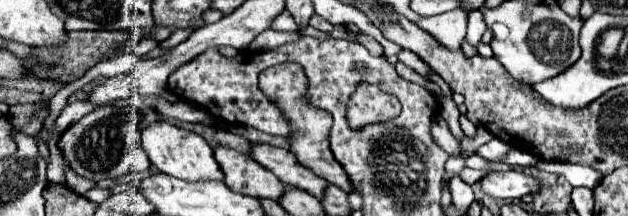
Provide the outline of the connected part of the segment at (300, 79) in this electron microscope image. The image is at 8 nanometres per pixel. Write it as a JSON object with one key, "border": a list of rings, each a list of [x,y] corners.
{"border":[[[295,63],[273,65],[273,67],[265,69],[259,75],[259,85],[271,97],[271,101],[275,101],[275,105],[279,105],[279,109],[283,109],[283,113],[287,113],[287,117],[291,121],[291,127],[293,127],[293,137],[289,139],[289,143],[291,143],[291,151],[295,153],[295,157],[299,157],[299,161],[303,165],[307,165],[319,177],[323,177],[325,181],[337,185],[345,193],[353,191],[351,179],[347,177],[347,173],[343,171],[343,167],[337,163],[337,159],[333,157],[333,153],[329,149],[327,133],[333,125],[333,117],[327,111],[315,109],[311,103],[307,103],[307,99],[305,99],[305,89],[307,87],[305,87],[303,69],[299,69],[299,65],[295,65]]]}

